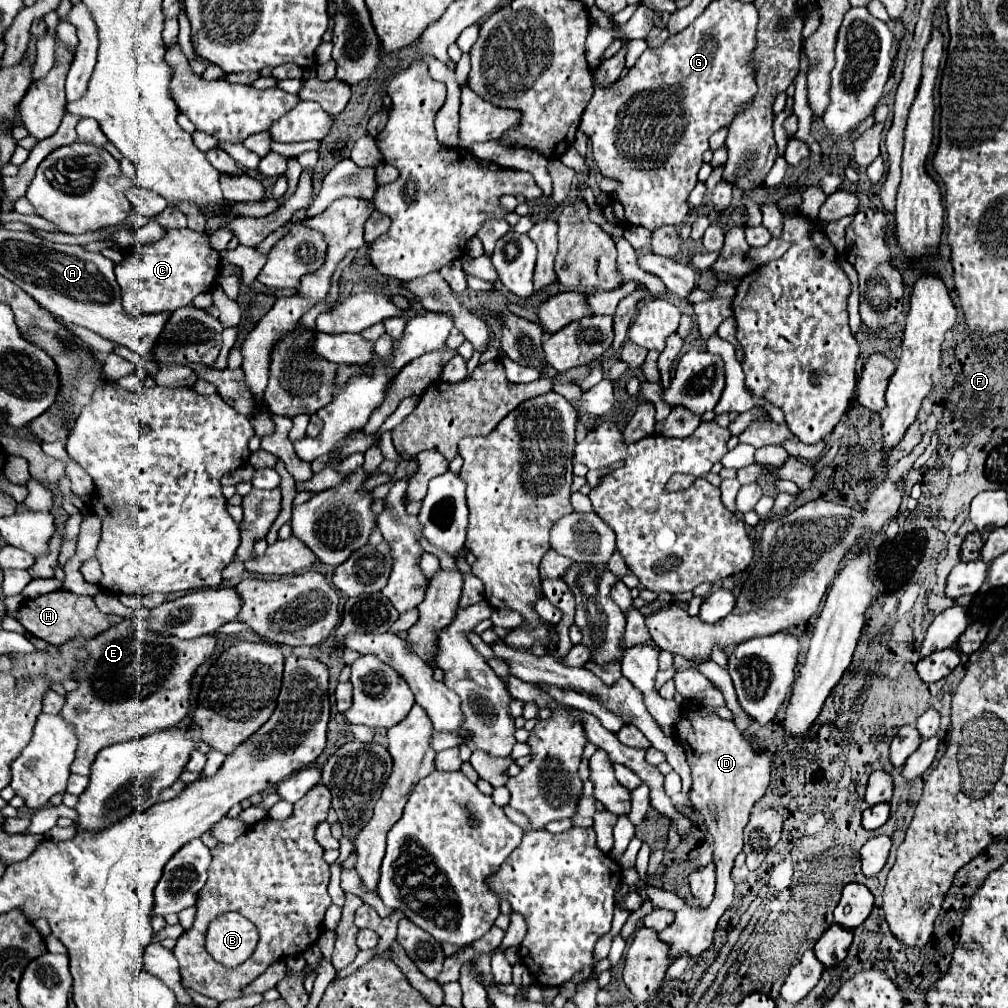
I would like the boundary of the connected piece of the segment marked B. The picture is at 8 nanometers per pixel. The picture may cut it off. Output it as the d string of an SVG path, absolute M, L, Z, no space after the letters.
M235 912L215 918L207 930L207 952L225 968L235 968L245 962L257 942L259 934L255 924Z

